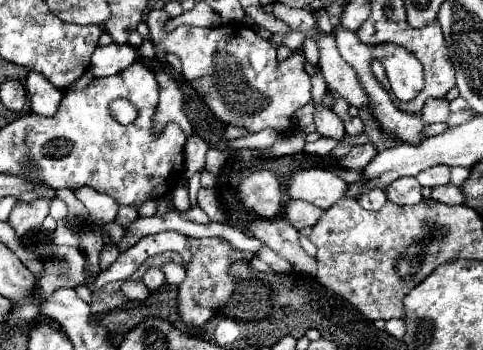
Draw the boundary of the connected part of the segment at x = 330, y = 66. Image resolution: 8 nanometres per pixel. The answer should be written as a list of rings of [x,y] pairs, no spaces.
[[[317,31],[313,35],[313,39],[319,47],[319,67],[321,67],[325,81],[327,81],[327,87],[331,87],[341,97],[345,97],[349,101],[349,105],[367,107],[367,95],[361,89],[355,71],[339,55],[337,45],[335,45],[335,37]]]

